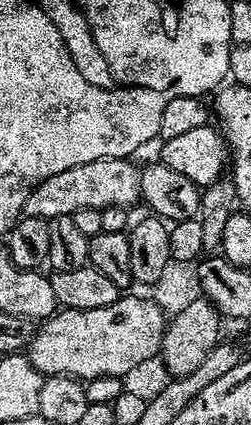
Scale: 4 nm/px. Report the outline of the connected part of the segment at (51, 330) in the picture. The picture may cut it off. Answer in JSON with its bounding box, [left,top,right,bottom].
[29,296,165,380]

